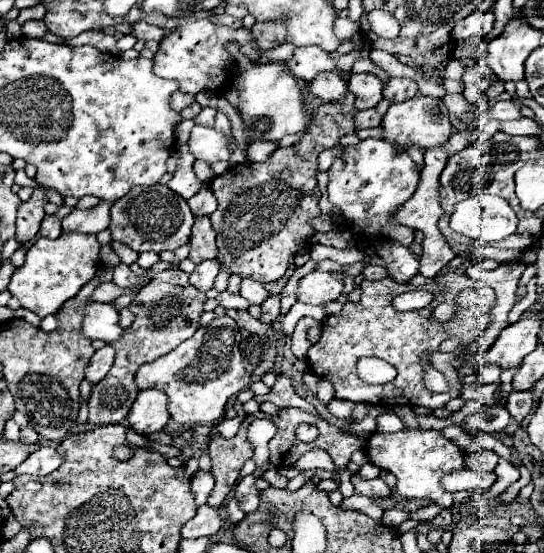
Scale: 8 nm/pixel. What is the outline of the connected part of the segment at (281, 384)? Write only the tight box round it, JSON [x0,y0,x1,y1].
[254,373,320,418]

